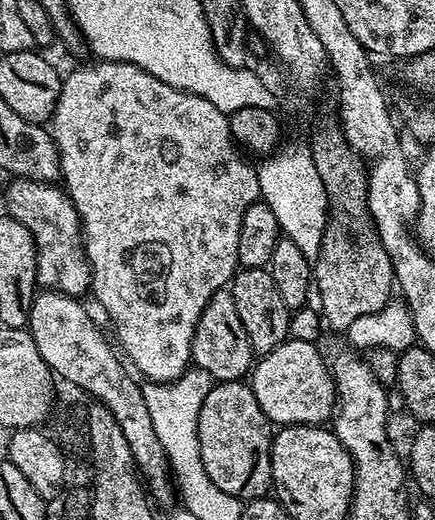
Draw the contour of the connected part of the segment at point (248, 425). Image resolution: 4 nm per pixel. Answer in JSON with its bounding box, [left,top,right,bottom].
[198,380,274,500]

